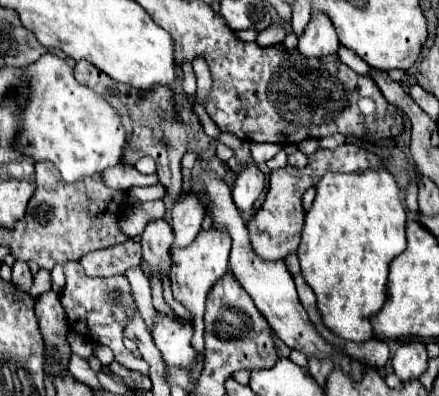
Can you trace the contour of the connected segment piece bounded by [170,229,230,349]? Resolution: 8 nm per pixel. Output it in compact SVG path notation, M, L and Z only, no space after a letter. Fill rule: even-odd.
M210 229L210 231L200 231L198 237L194 239L192 245L184 249L174 249L172 253L172 291L174 299L180 301L194 317L194 347L202 349L204 347L204 309L206 309L206 297L210 289L216 285L218 279L222 279L228 271L228 253L230 253L230 237L224 231Z

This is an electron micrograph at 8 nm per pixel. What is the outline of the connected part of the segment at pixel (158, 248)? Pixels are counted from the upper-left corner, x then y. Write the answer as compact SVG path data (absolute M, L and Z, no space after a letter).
M154 219L146 225L142 233L142 259L148 263L148 267L142 267L142 271L148 275L150 271L156 271L160 277L164 277L170 269L170 245L174 241L172 229L164 219Z

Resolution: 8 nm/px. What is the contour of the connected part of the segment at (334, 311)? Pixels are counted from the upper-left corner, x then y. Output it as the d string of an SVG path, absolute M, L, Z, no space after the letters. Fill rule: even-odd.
M386 167L354 173L326 173L316 185L316 199L306 213L302 243L298 247L300 267L306 283L316 293L316 303L322 313L322 323L342 339L366 341L372 339L368 319L376 315L386 299L386 281L390 261L406 249L406 209L394 173Z

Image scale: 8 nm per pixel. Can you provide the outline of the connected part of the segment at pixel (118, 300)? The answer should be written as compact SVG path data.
M68 261L66 265L66 285L60 293L60 303L68 317L68 329L84 335L86 339L108 345L114 351L116 361L120 361L124 367L132 371L140 371L144 375L150 373L150 365L146 365L144 359L136 359L122 343L122 329L126 325L126 319L132 315L134 309L134 297L130 293L130 283L124 275L116 277L88 277L84 275L78 261Z

